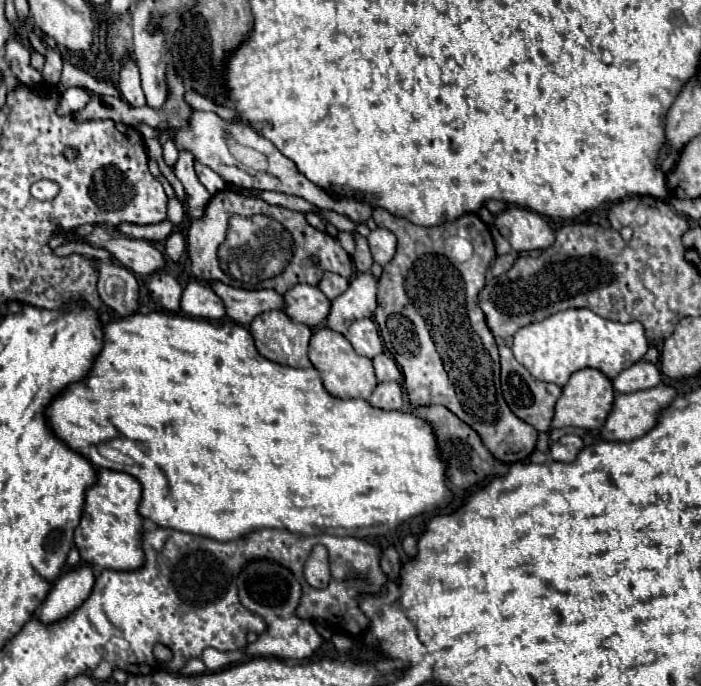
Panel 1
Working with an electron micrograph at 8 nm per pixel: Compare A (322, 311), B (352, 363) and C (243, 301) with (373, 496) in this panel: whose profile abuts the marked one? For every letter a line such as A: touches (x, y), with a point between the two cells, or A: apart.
A: apart
B: touches (335, 395)
C: touches (237, 322)

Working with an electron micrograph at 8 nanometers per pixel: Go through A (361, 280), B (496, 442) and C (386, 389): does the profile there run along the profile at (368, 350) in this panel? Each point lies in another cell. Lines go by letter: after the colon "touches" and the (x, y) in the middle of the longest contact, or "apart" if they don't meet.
A: touches (356, 319)
B: touches (379, 332)
C: apart

